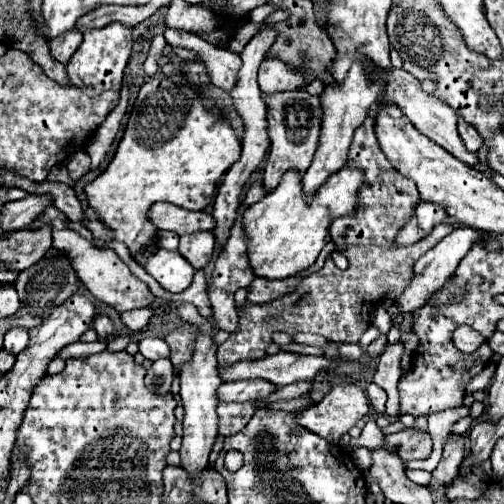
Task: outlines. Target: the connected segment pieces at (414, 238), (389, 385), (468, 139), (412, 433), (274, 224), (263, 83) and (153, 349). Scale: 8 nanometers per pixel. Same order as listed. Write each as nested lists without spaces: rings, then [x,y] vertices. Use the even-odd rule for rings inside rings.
[[[413,215],[413,221],[409,221],[409,225],[405,225],[405,229],[401,229],[401,233],[397,235],[397,241],[393,245],[395,247],[407,247],[407,245],[413,245],[421,239],[423,239],[421,229],[417,229],[417,219]]]
[[[395,343],[395,345],[387,345],[385,353],[379,357],[377,361],[377,371],[373,375],[373,383],[377,383],[379,387],[385,389],[385,393],[389,395],[387,401],[387,415],[389,417],[399,417],[399,393],[397,393],[397,383],[403,375],[399,361],[403,355],[403,343]]]
[[[459,119],[459,135],[461,135],[465,147],[467,147],[469,151],[473,151],[473,153],[479,151],[479,147],[483,145],[481,135],[477,133],[477,129],[473,129],[473,125],[469,125],[467,121],[461,121],[461,119]]]
[[[405,429],[399,433],[385,435],[385,441],[393,447],[397,447],[397,453],[403,461],[411,459],[427,459],[431,455],[431,437],[429,433],[415,431],[415,429]]]
[[[345,167],[331,175],[307,205],[303,201],[299,173],[287,171],[279,187],[257,201],[257,205],[249,205],[241,219],[245,237],[249,237],[249,263],[253,275],[265,279],[287,279],[311,267],[321,249],[329,243],[329,225],[333,219],[353,215],[357,211],[357,191],[361,183],[363,173],[355,167]]]
[[[264,59],[259,69],[259,87],[265,93],[275,91],[293,91],[305,85],[303,73],[293,73],[289,65],[279,59]]]
[[[143,337],[139,341],[139,351],[143,353],[143,357],[147,357],[151,361],[169,357],[169,345],[161,337]]]

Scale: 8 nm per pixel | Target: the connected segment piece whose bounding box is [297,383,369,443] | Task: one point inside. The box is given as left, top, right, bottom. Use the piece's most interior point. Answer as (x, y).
(346, 405)

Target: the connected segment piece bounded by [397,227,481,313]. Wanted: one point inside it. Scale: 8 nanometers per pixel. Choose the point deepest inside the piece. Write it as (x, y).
(431, 271)

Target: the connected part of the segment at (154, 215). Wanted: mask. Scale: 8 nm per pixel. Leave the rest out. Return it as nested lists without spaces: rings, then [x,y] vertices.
[[[157,203],[149,211],[151,221],[157,229],[173,231],[177,235],[195,233],[195,231],[213,231],[215,217],[205,211],[187,211],[171,203]]]

